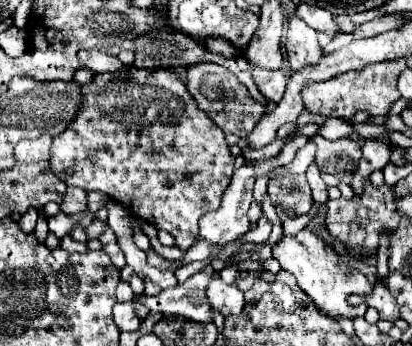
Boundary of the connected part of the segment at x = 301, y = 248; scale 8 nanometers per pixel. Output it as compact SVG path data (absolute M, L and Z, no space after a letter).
M301 230L295 236L281 238L273 248L273 258L279 260L283 270L287 270L295 276L299 288L303 288L303 292L311 296L315 306L319 306L319 310L323 310L323 314L327 314L327 318L355 320L365 314L365 310L367 310L365 296L371 292L369 280L361 272L349 270L349 266L343 262L343 258L335 250L327 248L323 244L323 240L319 240L315 234Z

